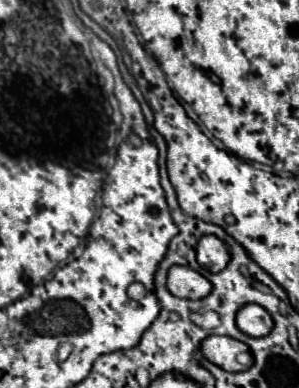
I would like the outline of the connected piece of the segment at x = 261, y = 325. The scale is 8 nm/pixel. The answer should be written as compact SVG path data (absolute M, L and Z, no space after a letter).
M249 303L249 305L243 305L237 313L237 327L249 337L267 335L271 331L271 325L273 325L273 319L261 305Z

